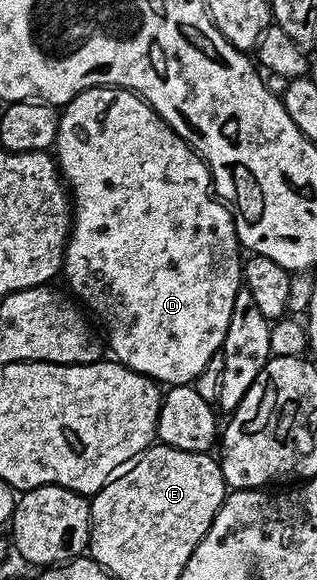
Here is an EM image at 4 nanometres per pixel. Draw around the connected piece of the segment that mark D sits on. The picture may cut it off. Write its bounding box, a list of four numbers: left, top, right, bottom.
[55,86,243,386]

